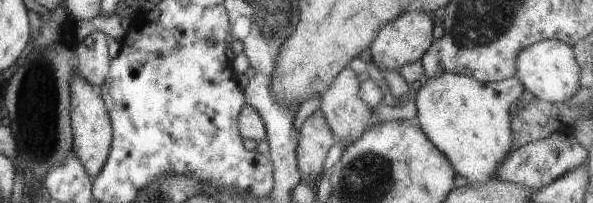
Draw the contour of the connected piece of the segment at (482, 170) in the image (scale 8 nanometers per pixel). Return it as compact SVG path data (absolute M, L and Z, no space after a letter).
M447 71L421 81L411 96L417 108L417 125L451 161L456 175L465 177L471 185L495 178L497 169L513 150L510 106L528 97L519 77L481 83L469 75Z

